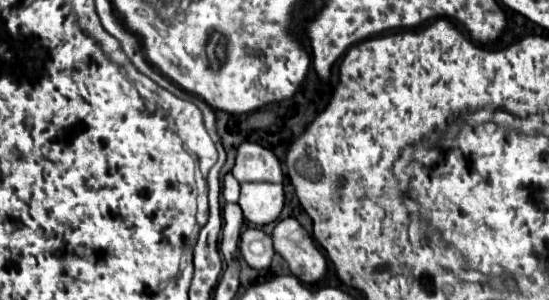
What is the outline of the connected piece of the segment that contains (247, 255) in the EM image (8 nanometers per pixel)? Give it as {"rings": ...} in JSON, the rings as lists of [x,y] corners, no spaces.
{"rings":[[[248,229],[242,233],[240,251],[246,263],[254,269],[268,269],[274,257],[274,247],[270,235],[260,229]]]}

